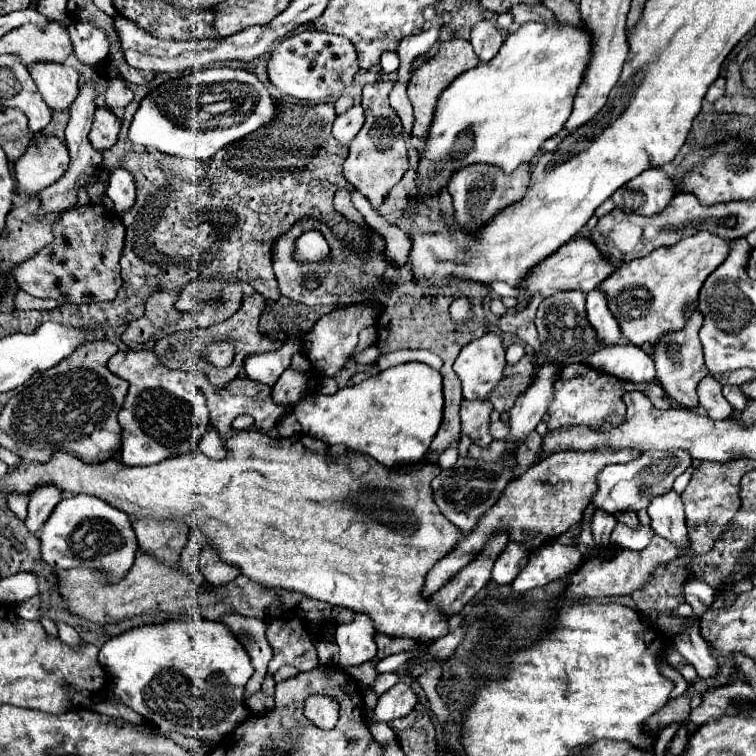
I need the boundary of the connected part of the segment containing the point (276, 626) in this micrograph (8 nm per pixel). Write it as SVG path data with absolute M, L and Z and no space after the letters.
M274 620L268 624L266 636L274 650L274 658L268 664L268 674L262 682L264 694L274 694L274 672L282 664L292 664L298 670L314 670L320 666L306 624L284 624Z

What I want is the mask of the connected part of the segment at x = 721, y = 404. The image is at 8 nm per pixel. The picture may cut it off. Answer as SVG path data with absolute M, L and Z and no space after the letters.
M708 374L700 382L698 396L700 396L700 404L706 408L710 418L714 418L714 420L728 420L728 418L732 418L734 410L726 402L726 398L722 396L722 384L712 374Z

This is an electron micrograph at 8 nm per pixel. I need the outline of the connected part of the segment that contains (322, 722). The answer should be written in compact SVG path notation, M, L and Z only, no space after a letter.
M310 696L304 706L304 716L314 724L324 730L336 726L338 722L338 702L334 702L328 696Z

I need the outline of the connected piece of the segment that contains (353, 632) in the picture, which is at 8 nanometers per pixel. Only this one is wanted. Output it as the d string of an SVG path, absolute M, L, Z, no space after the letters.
M356 614L352 622L340 624L334 630L334 640L340 648L340 666L358 666L376 656L374 626L366 614Z

